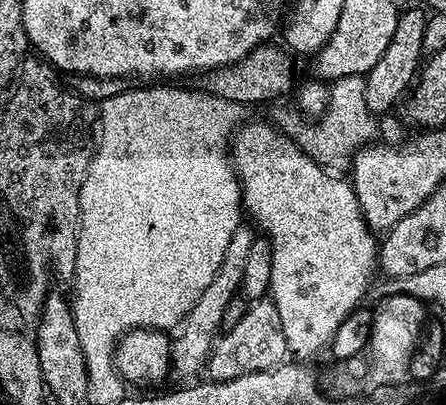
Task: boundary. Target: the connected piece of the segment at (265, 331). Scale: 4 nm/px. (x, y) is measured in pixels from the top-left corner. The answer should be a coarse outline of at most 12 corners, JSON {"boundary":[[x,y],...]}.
{"boundary":[[251,303],[217,337],[206,374],[234,380],[285,361],[276,305]]}

